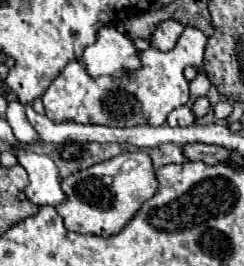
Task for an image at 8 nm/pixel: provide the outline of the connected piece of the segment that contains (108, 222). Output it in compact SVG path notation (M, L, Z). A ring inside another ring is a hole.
M126 152L62 178L60 186L66 198L56 206L56 212L62 216L68 230L112 236L124 228L124 224L136 214L136 208L140 208L148 196L154 196L156 176L150 156L142 152Z

